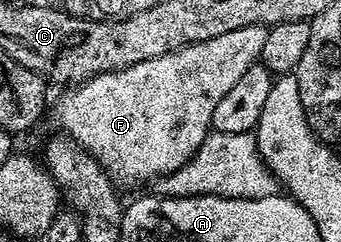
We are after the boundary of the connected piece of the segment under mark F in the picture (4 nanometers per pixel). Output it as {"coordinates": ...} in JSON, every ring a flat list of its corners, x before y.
{"coordinates":[[264,26,234,29,211,41,190,43,178,51,139,61,130,67,99,71,70,86,57,99,53,115,64,134,97,159,98,165,114,184,133,183,136,179,152,181,179,169,192,157,211,133,215,105,261,58,266,28]]}

